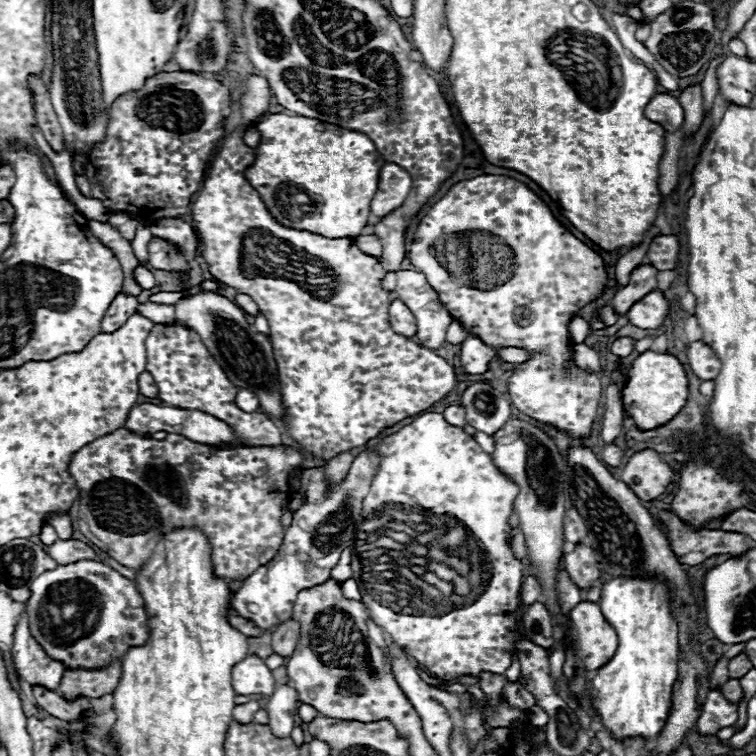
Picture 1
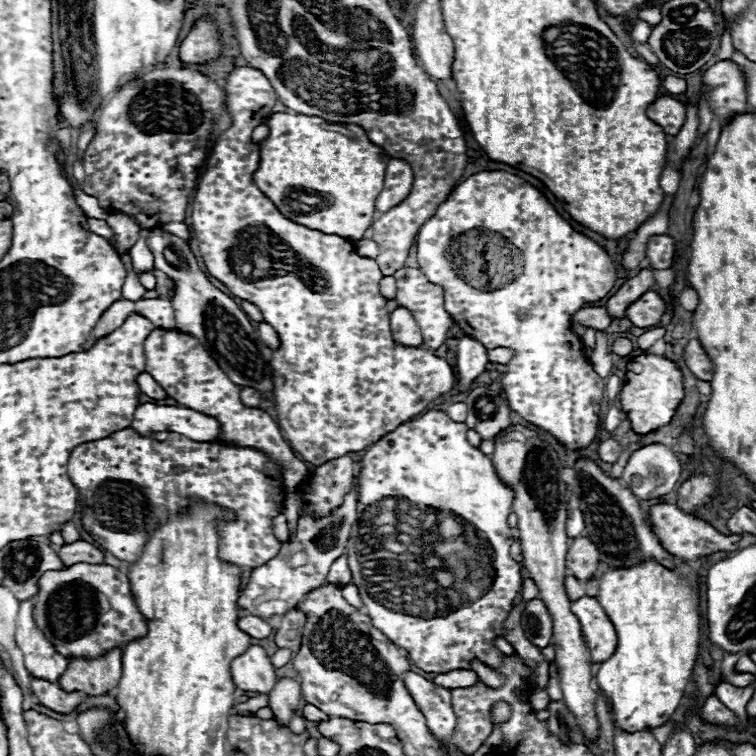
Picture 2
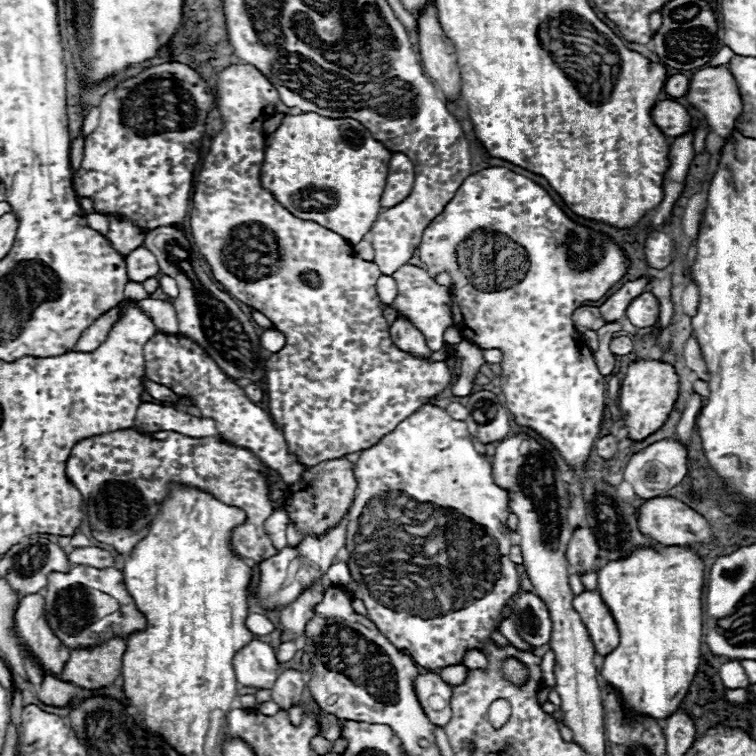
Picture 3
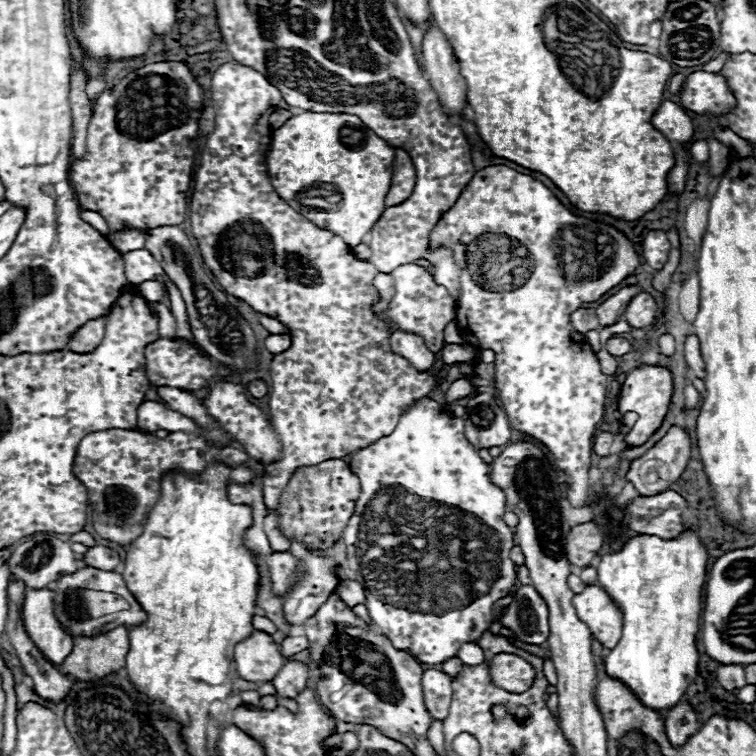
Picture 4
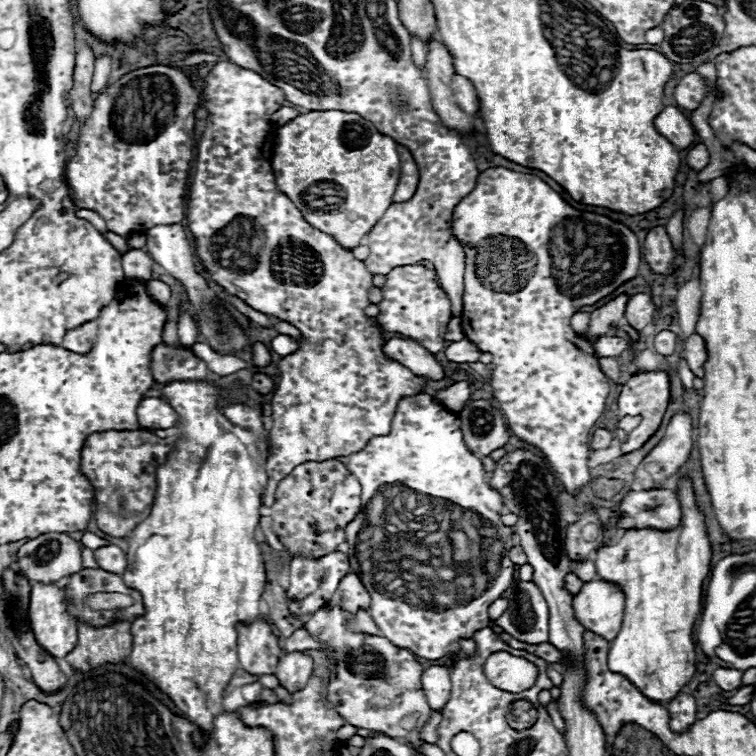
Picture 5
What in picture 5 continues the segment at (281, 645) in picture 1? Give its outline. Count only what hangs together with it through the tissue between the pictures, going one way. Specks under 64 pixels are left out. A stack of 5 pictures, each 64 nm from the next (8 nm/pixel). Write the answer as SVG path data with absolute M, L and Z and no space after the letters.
M332 552L328 556L322 556L320 560L308 560L306 556L294 556L290 562L290 586L286 590L290 614L300 618L304 614L314 614L316 610L320 610L332 598L332 592L336 592L340 580L348 574L348 570L350 570L348 556L342 552Z

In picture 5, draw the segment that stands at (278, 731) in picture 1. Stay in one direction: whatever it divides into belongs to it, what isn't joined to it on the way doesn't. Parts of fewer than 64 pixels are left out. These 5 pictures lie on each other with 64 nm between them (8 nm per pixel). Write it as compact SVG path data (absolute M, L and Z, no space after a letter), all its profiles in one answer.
M292 652L284 654L276 668L276 678L282 688L286 688L290 694L304 688L312 674L312 658L304 652Z

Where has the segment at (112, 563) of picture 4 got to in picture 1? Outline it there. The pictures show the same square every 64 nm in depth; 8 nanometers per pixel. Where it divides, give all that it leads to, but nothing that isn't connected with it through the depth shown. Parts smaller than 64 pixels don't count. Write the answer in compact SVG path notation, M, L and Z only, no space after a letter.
M56 540L54 544L46 546L48 556L52 556L58 564L70 564L78 560L96 560L96 552L78 540Z

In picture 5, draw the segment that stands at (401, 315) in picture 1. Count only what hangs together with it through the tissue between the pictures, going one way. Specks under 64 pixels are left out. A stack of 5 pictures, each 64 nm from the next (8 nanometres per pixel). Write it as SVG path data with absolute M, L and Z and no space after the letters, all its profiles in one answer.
M394 336L384 344L384 354L402 362L416 376L426 376L430 380L440 380L444 376L444 370L438 364L436 356L416 340Z

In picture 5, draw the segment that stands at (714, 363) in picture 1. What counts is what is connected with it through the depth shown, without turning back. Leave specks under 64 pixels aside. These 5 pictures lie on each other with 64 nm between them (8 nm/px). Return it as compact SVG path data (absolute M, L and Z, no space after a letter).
M692 334L690 338L686 338L686 342L684 342L684 360L690 366L690 370L694 372L694 376L704 378L706 348L704 348L704 340L698 334Z

